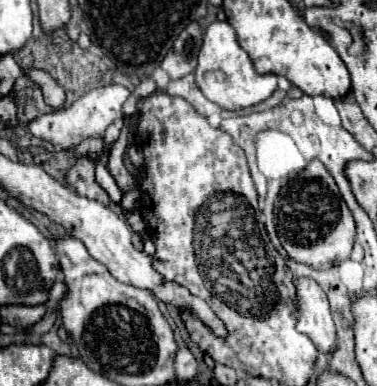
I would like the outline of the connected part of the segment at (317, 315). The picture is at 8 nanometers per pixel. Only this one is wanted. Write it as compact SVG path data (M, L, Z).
M296 277L296 329L306 333L318 351L332 353L336 349L336 329L322 287L310 277Z

